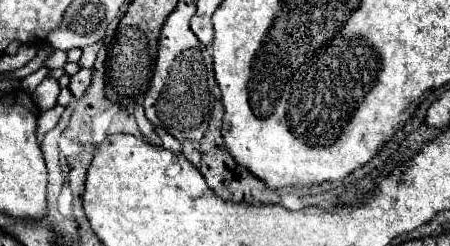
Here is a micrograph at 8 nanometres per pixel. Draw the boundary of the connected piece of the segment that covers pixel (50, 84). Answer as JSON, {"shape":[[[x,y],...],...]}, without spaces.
{"shape":[[[46,77],[38,87],[36,91],[32,93],[32,99],[34,103],[38,105],[40,111],[46,111],[46,109],[52,109],[56,105],[56,99],[58,99],[58,93],[60,93],[60,85],[54,77]]]}

